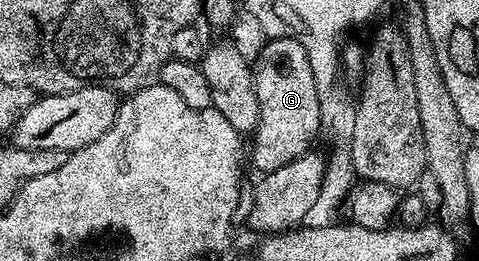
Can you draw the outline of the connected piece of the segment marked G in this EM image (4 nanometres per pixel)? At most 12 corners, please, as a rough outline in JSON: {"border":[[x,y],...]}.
{"border":[[272,37],[253,61],[251,161],[271,173],[321,133],[307,46]]}

